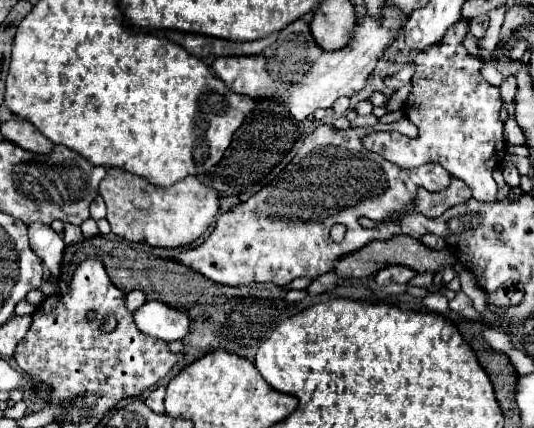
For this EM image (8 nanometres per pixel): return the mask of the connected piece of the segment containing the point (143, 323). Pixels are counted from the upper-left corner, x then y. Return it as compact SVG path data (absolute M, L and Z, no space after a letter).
M146 301L134 313L134 323L138 329L150 337L162 341L178 341L188 333L190 319L184 311L172 309L166 303Z

